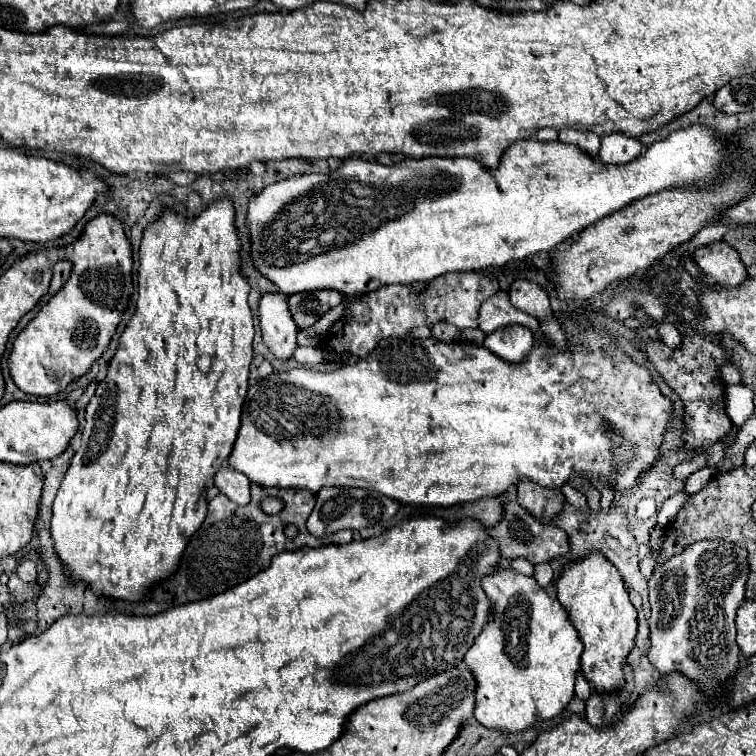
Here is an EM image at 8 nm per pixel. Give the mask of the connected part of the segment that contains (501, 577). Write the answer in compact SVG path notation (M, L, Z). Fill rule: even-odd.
M496 565L494 573L482 577L482 589L492 603L492 611L482 633L474 639L474 645L464 657L464 663L476 681L474 717L490 729L506 733L522 731L536 721L558 715L574 697L574 677L580 667L582 641L578 639L578 631L574 629L568 611L556 597L550 597L534 577L516 573L512 567Z

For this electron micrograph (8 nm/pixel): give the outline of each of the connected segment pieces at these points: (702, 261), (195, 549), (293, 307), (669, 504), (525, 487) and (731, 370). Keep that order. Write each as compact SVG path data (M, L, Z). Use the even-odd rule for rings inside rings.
M714 243L712 247L702 247L694 253L694 261L702 269L702 273L714 279L716 285L738 289L746 283L748 273L744 263L740 261L738 251L734 251L726 243Z
M252 483L252 499L248 505L240 507L234 501L230 501L226 495L218 493L212 501L208 501L208 515L202 523L202 527L194 533L190 539L180 565L176 573L170 577L158 581L148 591L148 597L142 601L120 601L120 599L106 599L108 605L112 605L116 611L126 615L156 615L166 609L172 609L176 605L184 605L190 601L208 599L212 595L218 595L226 589L232 589L246 579L254 577L262 569L266 569L278 553L284 551L298 551L304 547L324 547L324 545L344 545L352 541L350 531L338 531L326 539L314 539L306 531L306 519L312 513L312 493L310 491L278 491L276 487L258 487ZM298 493L298 497L296 497ZM264 499L282 499L284 509L276 515L268 515L262 511ZM286 525L296 525L298 535L290 539L284 533Z
M334 289L304 291L298 295L290 295L290 311L294 315L298 329L308 329L316 323L320 315L340 305L342 301L344 301L344 295Z
M678 491L676 495L672 495L672 497L662 505L662 511L658 513L658 527L670 525L670 523L676 519L678 511L682 511L688 501L690 501L690 493Z
M528 479L518 481L518 503L538 519L550 519L562 509L564 495L558 489L546 489Z
M726 365L726 367L722 367L722 371L720 371L720 375L722 375L722 379L728 383L728 385L742 385L744 381L742 381L742 371L736 367L736 365Z

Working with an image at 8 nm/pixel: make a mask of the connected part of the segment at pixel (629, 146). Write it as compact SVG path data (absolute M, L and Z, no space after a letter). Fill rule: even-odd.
M612 133L602 137L602 149L598 159L602 159L602 163L630 163L634 161L646 147L636 139L636 137L628 137L622 133Z

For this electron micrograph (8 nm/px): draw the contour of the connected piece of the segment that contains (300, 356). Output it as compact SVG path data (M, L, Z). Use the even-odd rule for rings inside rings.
M298 347L294 351L294 359L300 363L300 365L318 365L324 361L324 355L322 355L322 349L314 349L314 347Z

